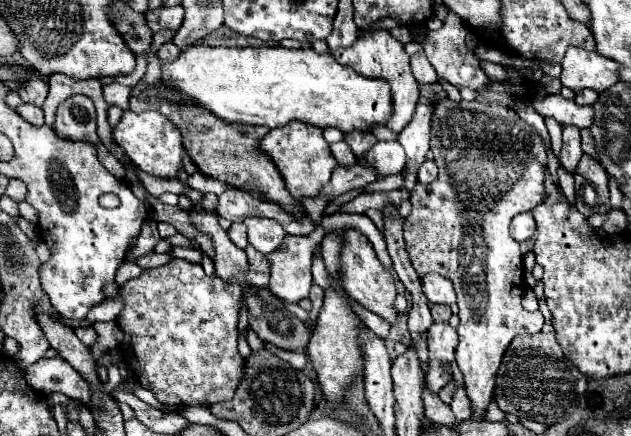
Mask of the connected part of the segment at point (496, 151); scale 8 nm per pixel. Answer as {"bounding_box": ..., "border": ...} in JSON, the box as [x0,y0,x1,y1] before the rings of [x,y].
{"bounding_box":[404,98,546,420],"border":[[[444,98],[436,102],[434,108],[430,150],[438,164],[438,178],[432,184],[418,184],[414,188],[410,196],[412,212],[404,222],[404,240],[412,266],[420,276],[436,272],[454,284],[460,308],[460,326],[456,328],[460,344],[456,348],[456,362],[464,374],[466,394],[472,400],[472,420],[482,420],[494,392],[494,378],[504,350],[514,336],[540,332],[544,326],[544,316],[538,310],[528,312],[522,308],[522,296],[528,288],[524,280],[526,270],[520,246],[508,234],[508,226],[516,214],[528,212],[544,200],[542,166],[546,164],[546,148],[536,130],[532,126],[528,128],[512,108],[480,104],[476,100],[468,102],[468,108],[462,108],[458,102]]]}

